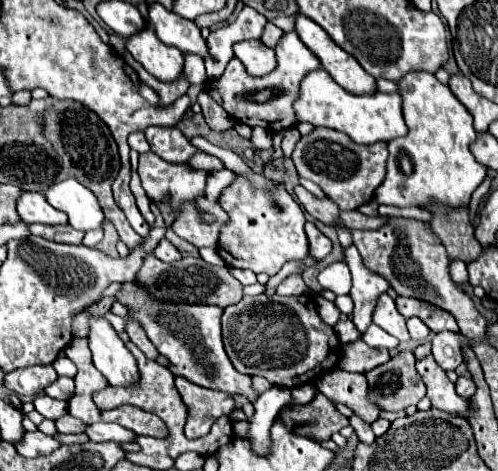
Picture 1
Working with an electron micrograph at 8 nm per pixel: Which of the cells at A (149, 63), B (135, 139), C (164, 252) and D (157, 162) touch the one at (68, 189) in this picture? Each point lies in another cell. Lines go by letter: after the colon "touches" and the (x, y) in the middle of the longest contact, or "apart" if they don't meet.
A: apart
B: apart
C: apart
D: apart

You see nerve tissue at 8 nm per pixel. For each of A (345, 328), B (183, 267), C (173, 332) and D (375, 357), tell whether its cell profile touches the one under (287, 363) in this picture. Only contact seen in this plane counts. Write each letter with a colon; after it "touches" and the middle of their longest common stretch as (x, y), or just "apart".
A: touches (337, 336)
B: touches (235, 303)
C: touches (225, 349)
D: touches (339, 354)

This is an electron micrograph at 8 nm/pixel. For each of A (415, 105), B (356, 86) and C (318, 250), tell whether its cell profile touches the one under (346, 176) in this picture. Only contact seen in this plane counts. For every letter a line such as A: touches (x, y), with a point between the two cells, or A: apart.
A: touches (386, 171)
B: apart
C: apart

